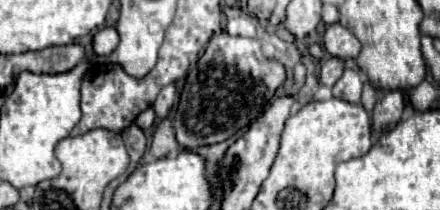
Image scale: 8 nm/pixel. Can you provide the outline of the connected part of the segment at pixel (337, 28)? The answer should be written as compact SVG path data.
M340 23L326 27L324 47L332 57L340 59L356 59L356 55L360 53L360 41L352 35L352 31L342 27Z

